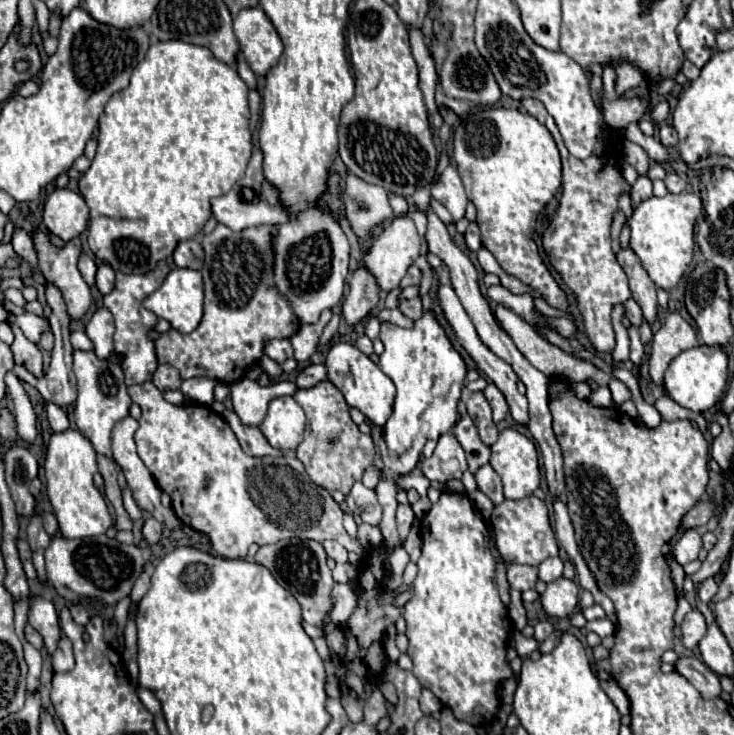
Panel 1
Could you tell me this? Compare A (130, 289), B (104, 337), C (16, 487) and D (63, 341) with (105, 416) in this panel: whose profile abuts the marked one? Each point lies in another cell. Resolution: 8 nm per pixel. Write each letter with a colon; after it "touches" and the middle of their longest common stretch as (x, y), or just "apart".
A: touches (124, 375)
B: touches (97, 356)
C: apart
D: touches (75, 379)

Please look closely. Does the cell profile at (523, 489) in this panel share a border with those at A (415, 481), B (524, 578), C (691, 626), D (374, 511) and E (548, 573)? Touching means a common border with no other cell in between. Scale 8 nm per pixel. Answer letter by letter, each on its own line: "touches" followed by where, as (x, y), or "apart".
A: apart
B: apart
C: apart
D: apart
E: apart

